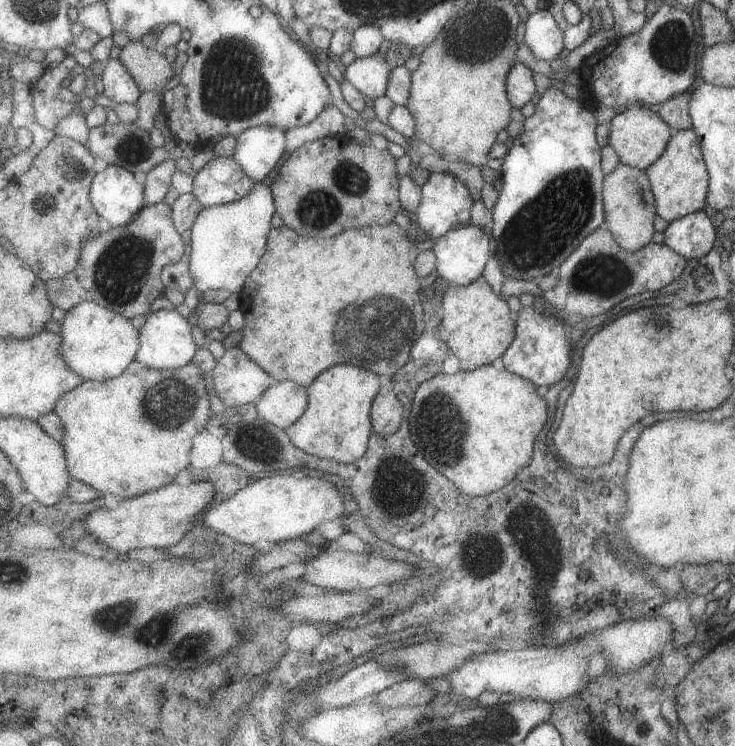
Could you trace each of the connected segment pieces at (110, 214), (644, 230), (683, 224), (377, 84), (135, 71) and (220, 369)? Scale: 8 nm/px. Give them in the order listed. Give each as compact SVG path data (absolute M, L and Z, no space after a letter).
M109 165L96 174L91 198L107 224L120 227L131 224L143 210L146 185L142 176L119 165Z
M617 165L602 180L603 226L613 235L614 241L626 251L634 251L646 245L654 233L652 225L656 215L653 193L646 172L629 165Z
M705 211L672 220L661 233L663 243L686 260L701 258L716 247L716 230Z
M380 53L372 54L368 57L359 57L355 59L353 64L350 64L343 69L344 76L351 84L354 84L367 98L373 101L376 98L384 97L387 94L390 72L394 66L388 61L388 56Z
M140 40L130 41L119 54L137 84L145 91L165 91L173 78L173 64L157 47L147 48Z
M234 347L225 352L218 360L213 370L213 389L222 398L225 405L241 406L257 403L278 380L269 374L256 360L253 360L244 350Z

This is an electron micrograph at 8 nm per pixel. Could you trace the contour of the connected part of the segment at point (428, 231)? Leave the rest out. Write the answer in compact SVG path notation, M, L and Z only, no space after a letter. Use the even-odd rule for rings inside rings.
M431 173L426 182L422 184L423 200L416 219L423 228L427 238L438 239L447 234L456 224L471 225L471 208L475 199L467 185L453 173Z

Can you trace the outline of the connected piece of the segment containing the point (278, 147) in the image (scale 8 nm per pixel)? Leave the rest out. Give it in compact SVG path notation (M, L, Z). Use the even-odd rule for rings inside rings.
M259 125L238 138L233 158L256 180L265 180L287 158L287 136L280 127Z

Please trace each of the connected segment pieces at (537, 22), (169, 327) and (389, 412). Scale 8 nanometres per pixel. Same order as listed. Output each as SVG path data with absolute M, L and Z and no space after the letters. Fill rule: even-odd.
M545 8L528 14L524 22L524 43L536 60L549 62L563 50L563 31Z
M161 309L148 316L141 328L141 348L136 360L154 369L178 369L189 364L197 354L197 344L193 340L193 327L189 320L176 309Z
M382 388L372 408L374 432L379 435L395 434L404 421L404 404L394 390Z

